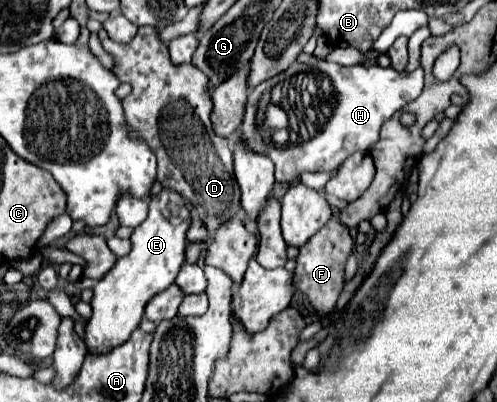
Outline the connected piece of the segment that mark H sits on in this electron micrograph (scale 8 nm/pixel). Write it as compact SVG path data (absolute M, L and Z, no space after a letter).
M320 62L316 72L322 74L324 84L330 84L330 88L324 88L324 92L320 94L320 102L318 106L322 106L322 114L318 114L316 124L318 124L318 132L310 140L304 144L296 144L296 146L284 146L284 148L276 148L272 144L266 144L260 132L260 122L258 122L258 104L260 104L260 96L258 90L254 90L248 98L246 104L246 116L242 122L242 138L246 138L248 146L254 152L266 154L274 166L276 166L276 182L294 182L302 172L310 170L310 172L334 172L350 154L358 152L358 150L368 150L374 142L378 142L378 134L380 128L386 120L390 120L398 110L402 110L408 102L416 100L422 92L424 86L424 72L422 68L412 70L410 74L406 74L404 70L398 72L392 66L382 68L378 64L360 64L360 66L342 66L342 64L334 64L334 62Z

